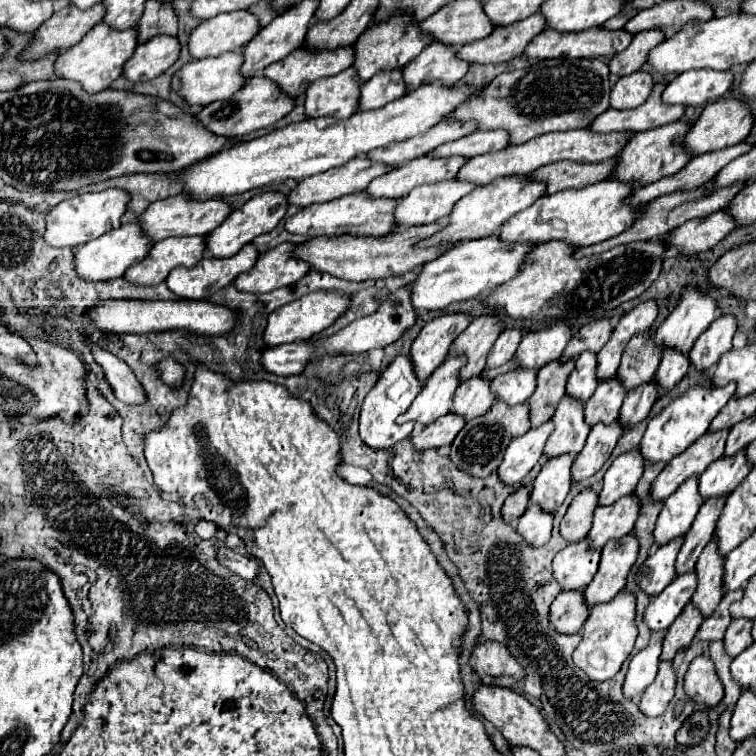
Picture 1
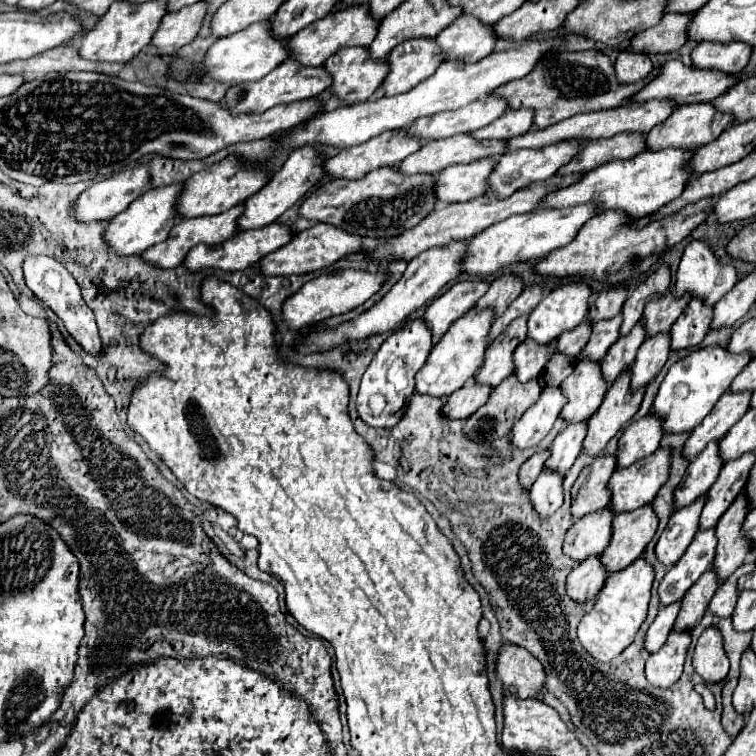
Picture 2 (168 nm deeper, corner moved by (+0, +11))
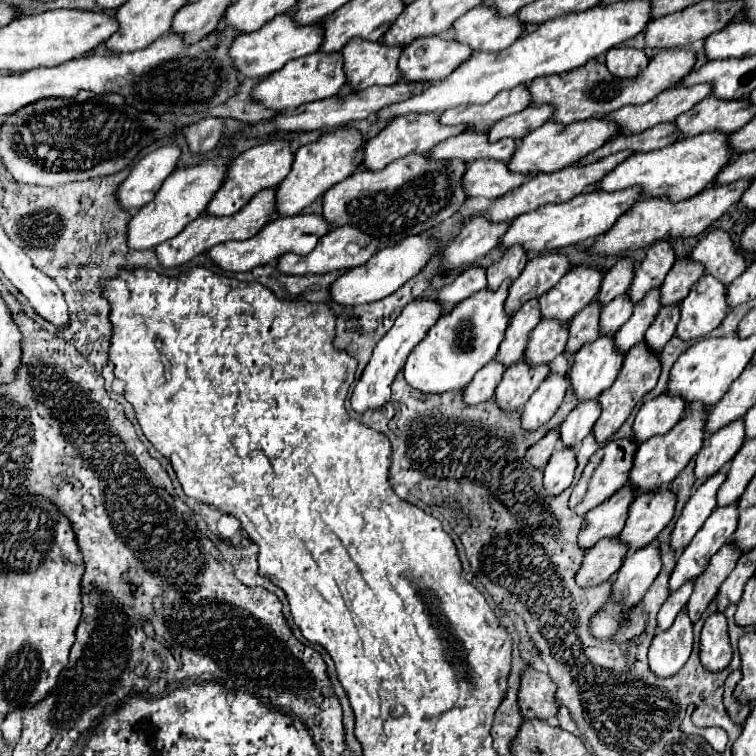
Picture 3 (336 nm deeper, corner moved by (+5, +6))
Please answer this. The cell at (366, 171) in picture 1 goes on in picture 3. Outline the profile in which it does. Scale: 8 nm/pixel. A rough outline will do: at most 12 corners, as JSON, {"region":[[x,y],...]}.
{"region":[[438,114],[392,120],[364,146],[364,168],[382,170],[410,152],[428,152],[468,126]]}

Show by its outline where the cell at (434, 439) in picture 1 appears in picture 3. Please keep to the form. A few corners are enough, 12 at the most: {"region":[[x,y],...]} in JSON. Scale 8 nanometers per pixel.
{"region":[[490,360],[464,390],[468,404],[492,398],[506,366]]}

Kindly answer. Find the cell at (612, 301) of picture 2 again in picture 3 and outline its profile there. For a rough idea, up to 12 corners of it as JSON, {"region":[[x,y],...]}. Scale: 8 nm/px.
{"region":[[620,258],[602,280],[598,300],[608,304],[634,278],[634,262]]}

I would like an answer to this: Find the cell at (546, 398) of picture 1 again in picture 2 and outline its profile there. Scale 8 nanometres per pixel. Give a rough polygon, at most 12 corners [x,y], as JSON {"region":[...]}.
{"region":[[589,321],[557,339],[557,351],[575,357],[585,347]]}

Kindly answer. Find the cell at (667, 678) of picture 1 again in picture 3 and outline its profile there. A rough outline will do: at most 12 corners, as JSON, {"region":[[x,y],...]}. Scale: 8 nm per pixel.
{"region":[[682,610],[654,636],[648,660],[660,678],[676,674],[694,644],[694,624]]}

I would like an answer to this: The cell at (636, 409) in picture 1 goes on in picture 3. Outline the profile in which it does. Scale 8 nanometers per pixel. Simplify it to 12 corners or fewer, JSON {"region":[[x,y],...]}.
{"region":[[662,306],[644,334],[660,354],[674,336],[680,306]]}

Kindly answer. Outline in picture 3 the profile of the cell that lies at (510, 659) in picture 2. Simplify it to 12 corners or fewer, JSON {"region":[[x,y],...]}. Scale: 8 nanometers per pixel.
{"region":[[532,666],[520,684],[526,720],[558,714],[556,684]]}

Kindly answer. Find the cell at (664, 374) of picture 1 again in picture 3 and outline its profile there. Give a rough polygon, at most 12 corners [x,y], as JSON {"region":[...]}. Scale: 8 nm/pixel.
{"region":[[704,274],[680,304],[676,336],[696,340],[728,316],[726,286]]}

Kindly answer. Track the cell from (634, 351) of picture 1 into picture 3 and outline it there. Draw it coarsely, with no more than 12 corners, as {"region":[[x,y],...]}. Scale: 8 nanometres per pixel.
{"region":[[678,258],[660,286],[662,304],[678,304],[704,264]]}

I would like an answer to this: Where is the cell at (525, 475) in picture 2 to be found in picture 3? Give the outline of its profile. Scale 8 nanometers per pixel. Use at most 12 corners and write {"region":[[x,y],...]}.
{"region":[[550,430],[526,454],[532,466],[544,466],[556,450],[560,432]]}

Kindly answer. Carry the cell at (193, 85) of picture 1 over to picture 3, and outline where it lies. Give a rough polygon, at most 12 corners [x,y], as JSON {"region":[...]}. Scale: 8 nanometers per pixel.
{"region":[[290,12],[240,34],[230,56],[250,78],[320,48],[320,22]]}

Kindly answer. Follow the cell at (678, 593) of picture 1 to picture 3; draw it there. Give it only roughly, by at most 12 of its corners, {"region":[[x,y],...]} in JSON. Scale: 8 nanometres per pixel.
{"region":[[738,502],[718,506],[680,554],[674,592],[704,572],[738,526]]}

